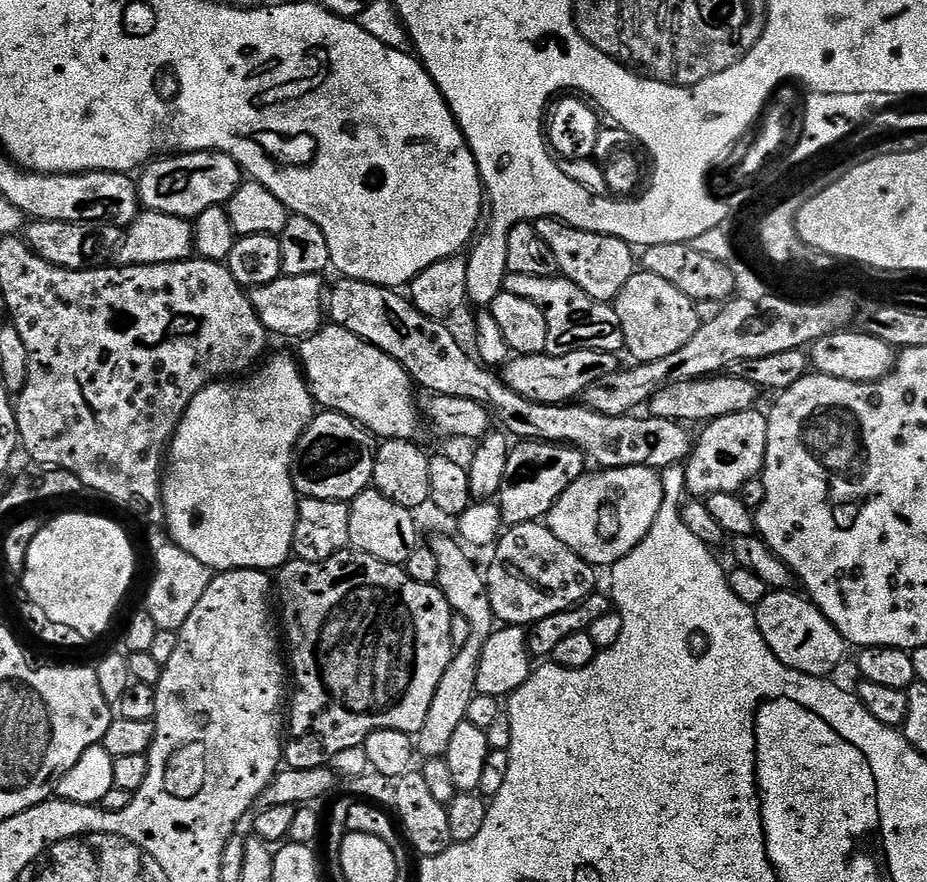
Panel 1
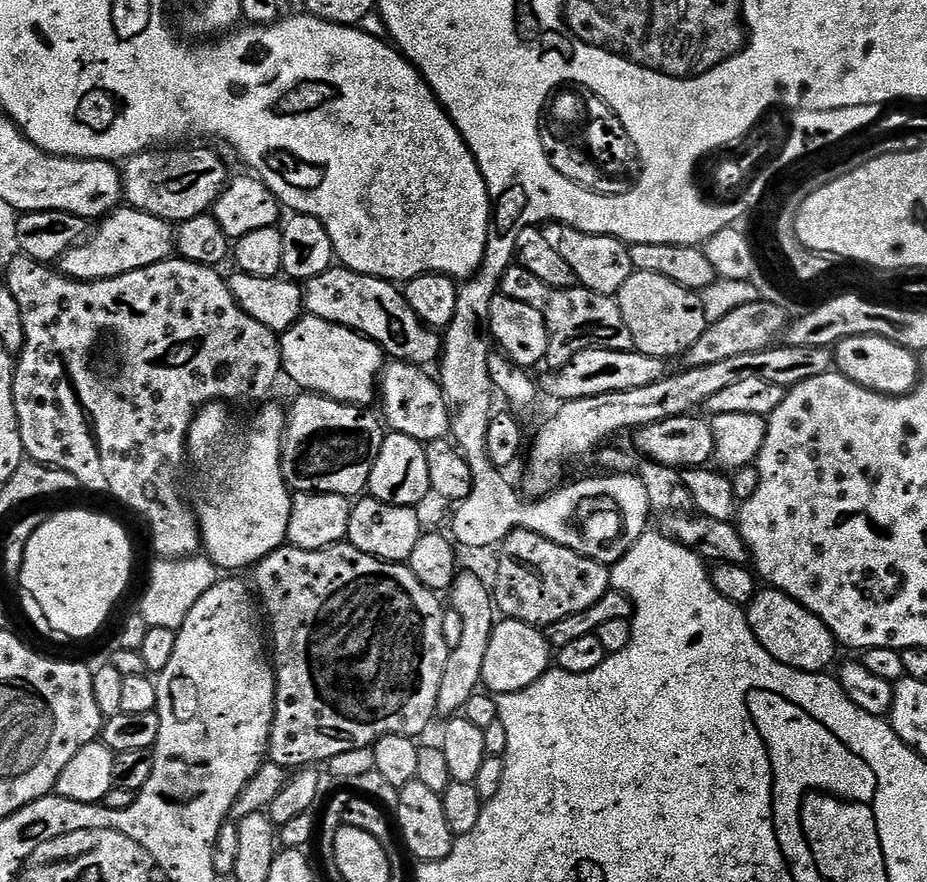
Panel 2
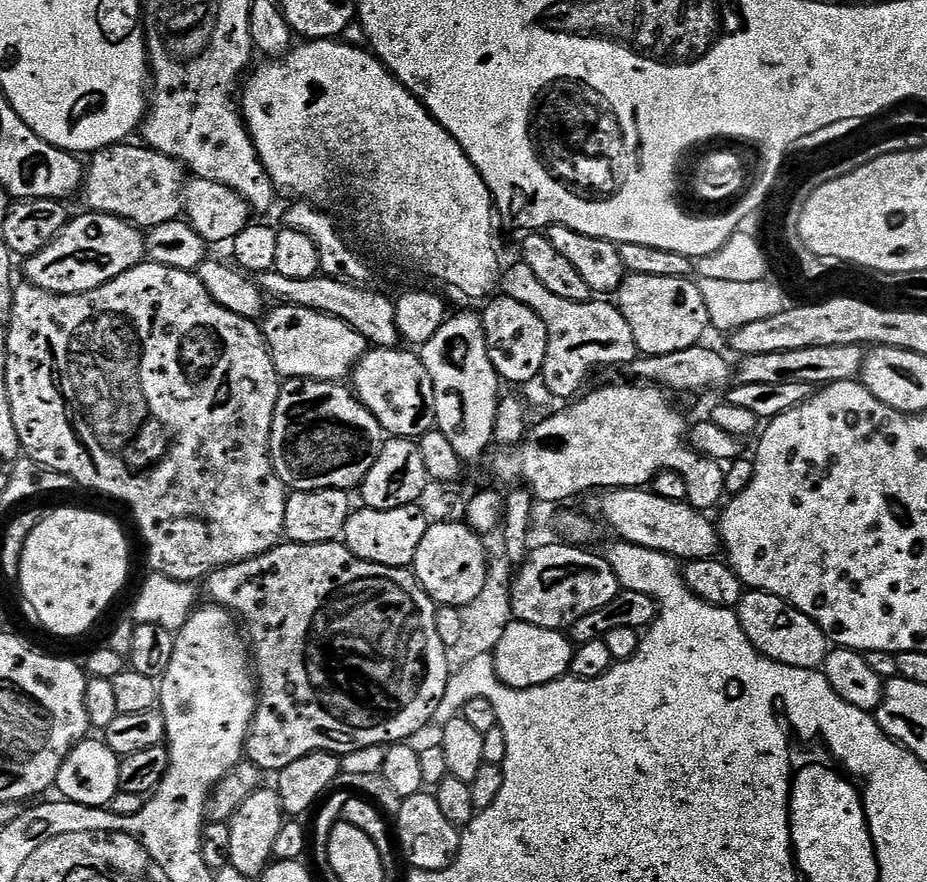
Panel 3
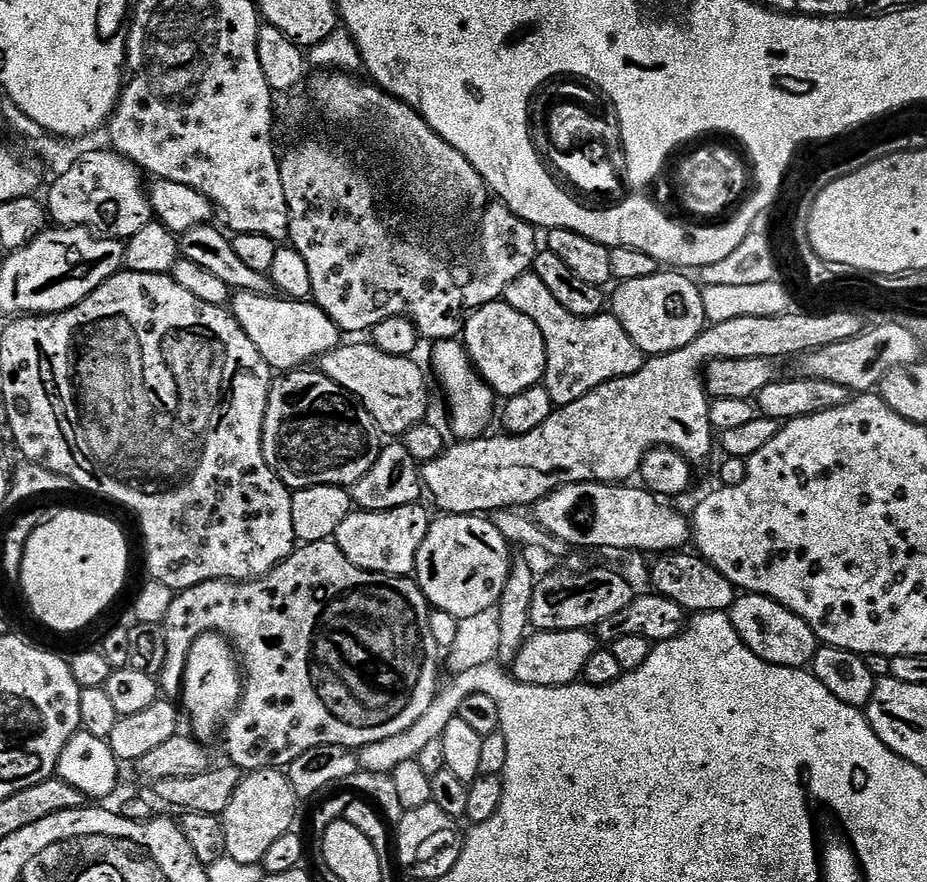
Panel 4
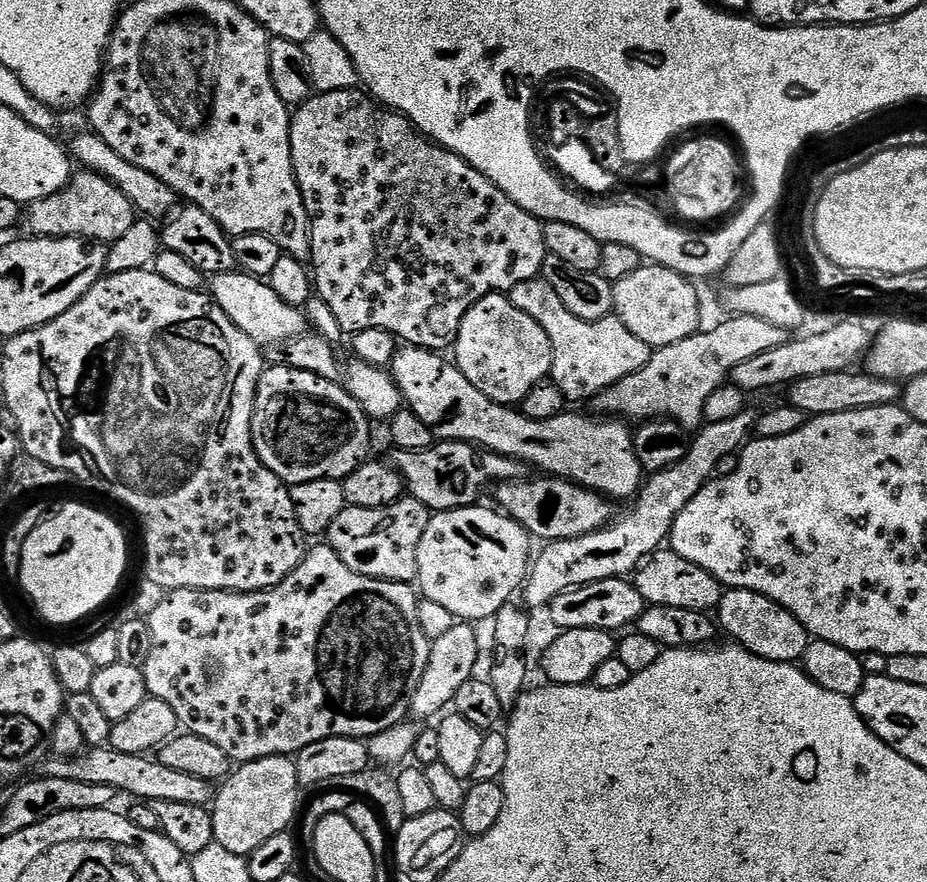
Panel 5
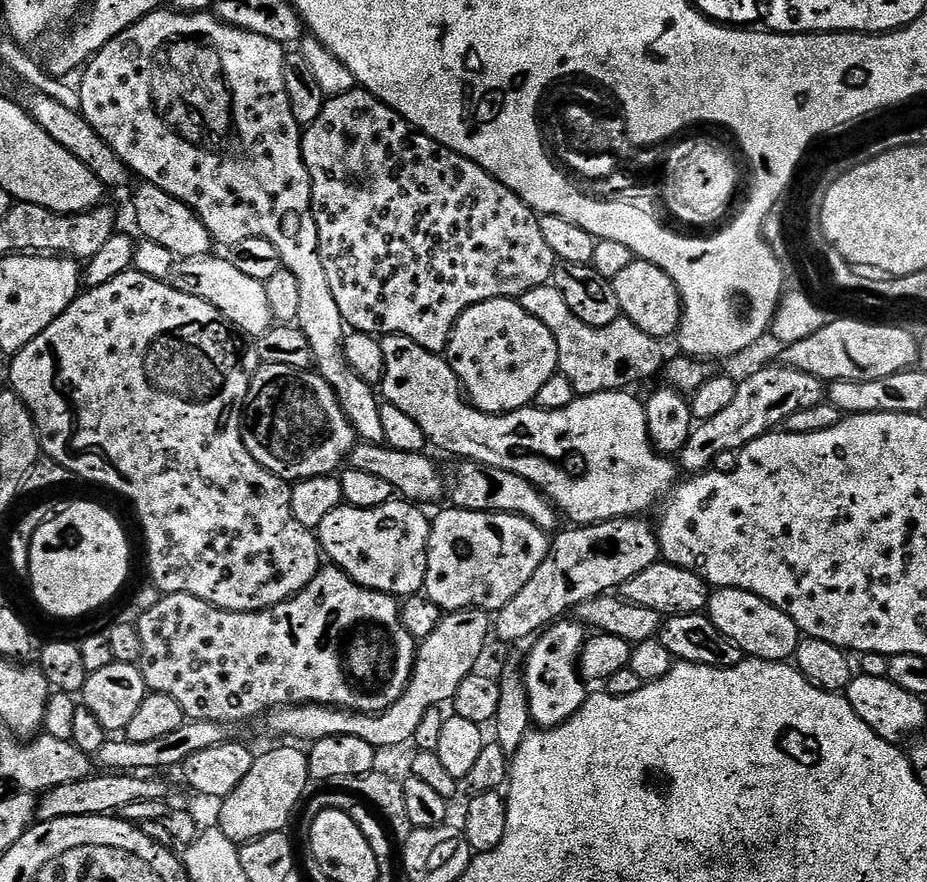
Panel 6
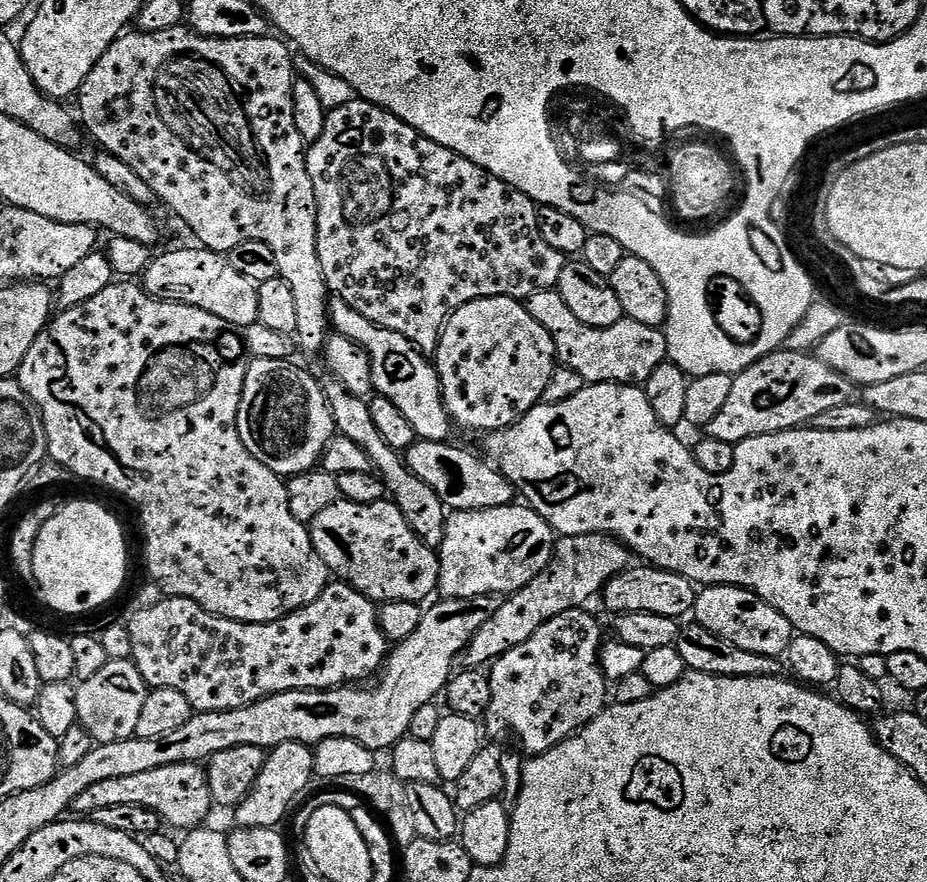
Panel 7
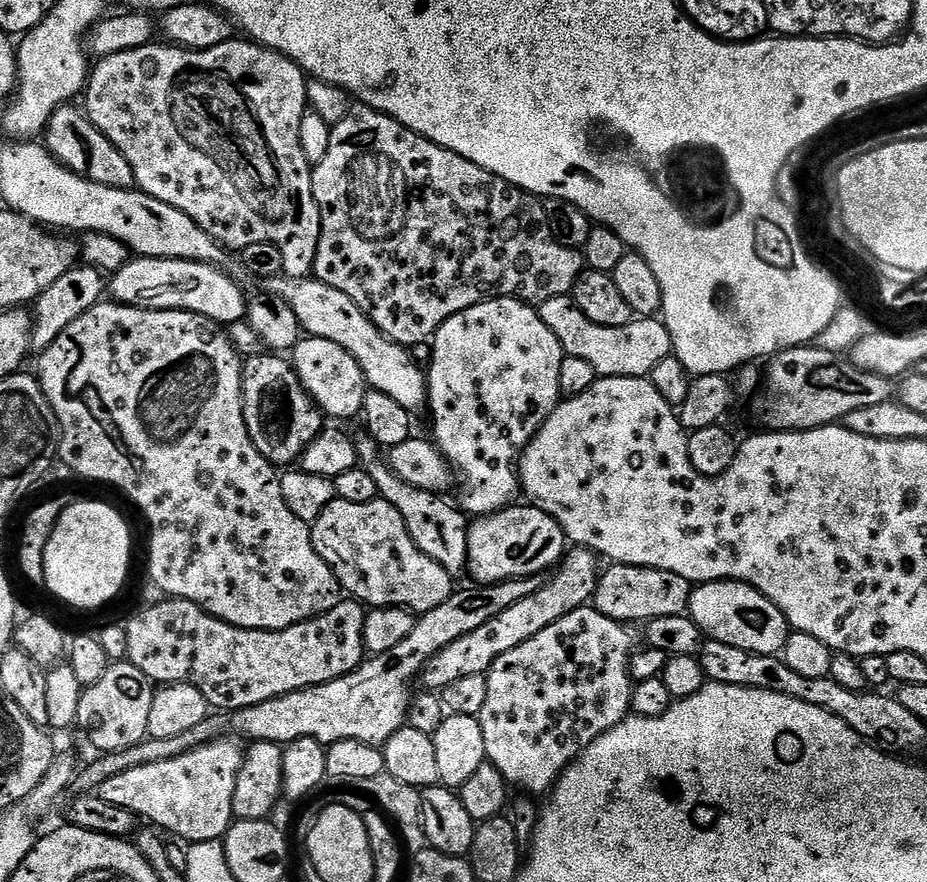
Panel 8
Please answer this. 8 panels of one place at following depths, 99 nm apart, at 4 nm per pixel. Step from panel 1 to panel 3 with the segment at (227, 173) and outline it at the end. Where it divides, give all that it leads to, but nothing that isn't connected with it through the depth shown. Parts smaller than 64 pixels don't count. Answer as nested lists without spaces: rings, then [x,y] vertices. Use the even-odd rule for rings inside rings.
[[[121,142],[91,153],[86,164],[82,197],[93,212],[130,221],[141,230],[162,226],[182,212],[186,169],[174,158],[139,143]],[[140,147],[140,148],[139,148]]]

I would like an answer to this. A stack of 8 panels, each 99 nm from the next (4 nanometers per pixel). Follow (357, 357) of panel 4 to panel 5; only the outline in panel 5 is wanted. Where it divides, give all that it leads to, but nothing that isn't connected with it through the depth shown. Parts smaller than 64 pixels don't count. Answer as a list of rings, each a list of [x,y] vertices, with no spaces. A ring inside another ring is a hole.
[[[305,334],[303,336],[295,336],[293,340],[289,340],[286,344],[273,347],[271,349],[273,356],[271,356],[271,359],[275,363],[286,364],[289,368],[297,368],[298,370],[306,370],[310,374],[318,374],[327,380],[342,381],[344,388],[363,406],[364,413],[373,421],[391,421],[393,416],[402,411],[404,396],[400,393],[400,387],[397,386],[396,379],[392,377],[391,371],[375,368],[356,358],[352,360],[353,364],[343,372],[340,369],[340,360],[336,357],[336,352],[332,348],[335,347],[325,340],[323,336]]]

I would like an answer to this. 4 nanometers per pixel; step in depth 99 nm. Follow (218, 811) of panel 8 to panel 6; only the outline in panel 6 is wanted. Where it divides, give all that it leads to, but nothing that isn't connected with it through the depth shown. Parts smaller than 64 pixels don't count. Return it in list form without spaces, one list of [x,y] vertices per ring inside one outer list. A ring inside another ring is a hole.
[[[93,774],[79,780],[70,782],[66,786],[58,786],[43,793],[36,805],[36,820],[53,820],[54,818],[78,818],[79,816],[106,816],[116,814],[130,802],[144,800],[164,800],[168,788],[160,780],[144,780],[140,774]]]

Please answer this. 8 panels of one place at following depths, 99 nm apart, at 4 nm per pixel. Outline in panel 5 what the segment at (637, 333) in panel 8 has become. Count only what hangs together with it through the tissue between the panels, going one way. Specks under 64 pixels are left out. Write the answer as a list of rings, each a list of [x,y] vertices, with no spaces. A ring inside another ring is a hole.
[[[542,278],[518,282],[518,286],[512,288],[510,299],[518,310],[530,314],[530,318],[534,318],[534,322],[546,330],[552,347],[550,378],[558,390],[562,390],[565,401],[595,401],[607,388],[642,370],[642,366],[650,362],[653,349],[642,342],[642,338],[634,338],[634,334],[630,334],[630,330],[626,330],[615,315],[607,316],[605,320],[583,320],[570,314],[562,298],[558,298],[558,290],[554,290],[554,286]]]

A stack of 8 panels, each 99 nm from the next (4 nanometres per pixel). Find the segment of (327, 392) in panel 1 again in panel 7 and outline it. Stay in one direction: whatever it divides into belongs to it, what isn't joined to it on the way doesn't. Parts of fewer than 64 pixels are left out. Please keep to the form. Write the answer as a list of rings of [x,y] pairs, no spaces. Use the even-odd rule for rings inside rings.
[[[203,246],[196,248],[176,248],[173,252],[164,252],[155,257],[149,264],[142,277],[142,287],[156,300],[169,300],[175,304],[185,304],[194,306],[198,310],[206,310],[226,322],[230,322],[232,327],[237,330],[243,330],[259,321],[258,314],[258,294],[257,285],[253,284],[246,274],[238,274],[234,266],[230,266],[227,255],[212,252]]]

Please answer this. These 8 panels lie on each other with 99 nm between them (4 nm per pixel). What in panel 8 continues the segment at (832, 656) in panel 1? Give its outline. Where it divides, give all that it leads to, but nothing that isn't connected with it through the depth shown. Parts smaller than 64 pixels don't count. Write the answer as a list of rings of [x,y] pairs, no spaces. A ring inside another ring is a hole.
[[[715,580],[709,584],[697,584],[692,589],[692,597],[688,603],[687,615],[700,628],[707,639],[717,640],[726,646],[738,646],[738,650],[746,650],[754,654],[774,656],[784,651],[784,643],[788,641],[790,629],[788,619],[778,610],[778,606],[764,597],[749,584],[740,584],[737,580]]]

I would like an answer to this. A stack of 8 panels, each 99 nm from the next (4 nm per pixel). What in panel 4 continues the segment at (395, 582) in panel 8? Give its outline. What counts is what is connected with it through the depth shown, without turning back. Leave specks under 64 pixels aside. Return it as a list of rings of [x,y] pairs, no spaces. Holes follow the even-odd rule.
[[[417,502],[385,512],[353,510],[342,522],[342,526],[338,526],[334,542],[342,554],[346,554],[348,561],[364,572],[411,577],[416,571],[418,550],[426,538],[430,523],[430,515],[422,505]]]

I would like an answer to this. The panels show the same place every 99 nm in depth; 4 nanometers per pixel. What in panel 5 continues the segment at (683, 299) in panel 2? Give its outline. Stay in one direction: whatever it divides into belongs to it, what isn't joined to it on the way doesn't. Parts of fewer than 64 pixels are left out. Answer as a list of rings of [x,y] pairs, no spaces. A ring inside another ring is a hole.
[[[649,263],[627,278],[615,281],[612,286],[616,319],[623,322],[626,330],[634,334],[634,338],[642,338],[649,348],[655,350],[674,346],[674,342],[682,342],[682,338],[690,338],[701,331],[700,296],[689,277],[673,268],[663,268],[661,264]]]

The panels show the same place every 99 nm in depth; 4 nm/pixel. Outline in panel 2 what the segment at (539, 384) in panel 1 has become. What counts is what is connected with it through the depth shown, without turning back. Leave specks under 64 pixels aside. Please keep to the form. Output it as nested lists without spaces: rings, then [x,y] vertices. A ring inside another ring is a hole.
[[[582,350],[582,354],[574,354],[574,358],[570,358],[566,367],[549,371],[544,384],[542,380],[542,388],[547,395],[549,392],[556,402],[590,398],[622,390],[642,390],[642,386],[650,386],[663,379],[666,375],[664,364],[665,361],[661,357],[635,350]]]

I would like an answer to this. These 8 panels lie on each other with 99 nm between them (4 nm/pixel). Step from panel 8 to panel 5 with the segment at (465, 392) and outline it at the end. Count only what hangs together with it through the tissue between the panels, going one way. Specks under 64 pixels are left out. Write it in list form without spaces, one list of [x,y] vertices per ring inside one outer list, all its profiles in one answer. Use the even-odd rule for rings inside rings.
[[[504,294],[482,298],[468,311],[466,318],[462,318],[462,326],[454,345],[455,352],[454,363],[462,375],[496,404],[519,405],[526,394],[534,390],[536,384],[549,379],[552,371],[552,347],[546,330],[542,330],[542,326],[538,326],[538,322],[534,322],[530,314],[518,310],[518,306],[514,306],[511,299]]]

